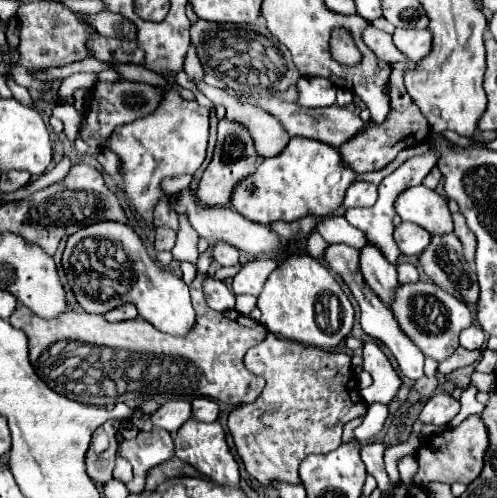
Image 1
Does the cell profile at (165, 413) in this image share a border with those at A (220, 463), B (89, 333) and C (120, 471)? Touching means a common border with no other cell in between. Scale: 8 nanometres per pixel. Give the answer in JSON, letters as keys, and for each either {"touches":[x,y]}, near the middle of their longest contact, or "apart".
{"A":{"touches":[182,425]},"B":{"touches":[181,399]},"C":"apart"}

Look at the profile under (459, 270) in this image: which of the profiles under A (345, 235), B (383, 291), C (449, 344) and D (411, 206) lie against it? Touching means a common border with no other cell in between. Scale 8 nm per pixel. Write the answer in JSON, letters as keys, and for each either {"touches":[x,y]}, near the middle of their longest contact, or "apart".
{"A":"apart","B":"apart","C":{"touches":[445,290]},"D":{"touches":[442,233]}}

